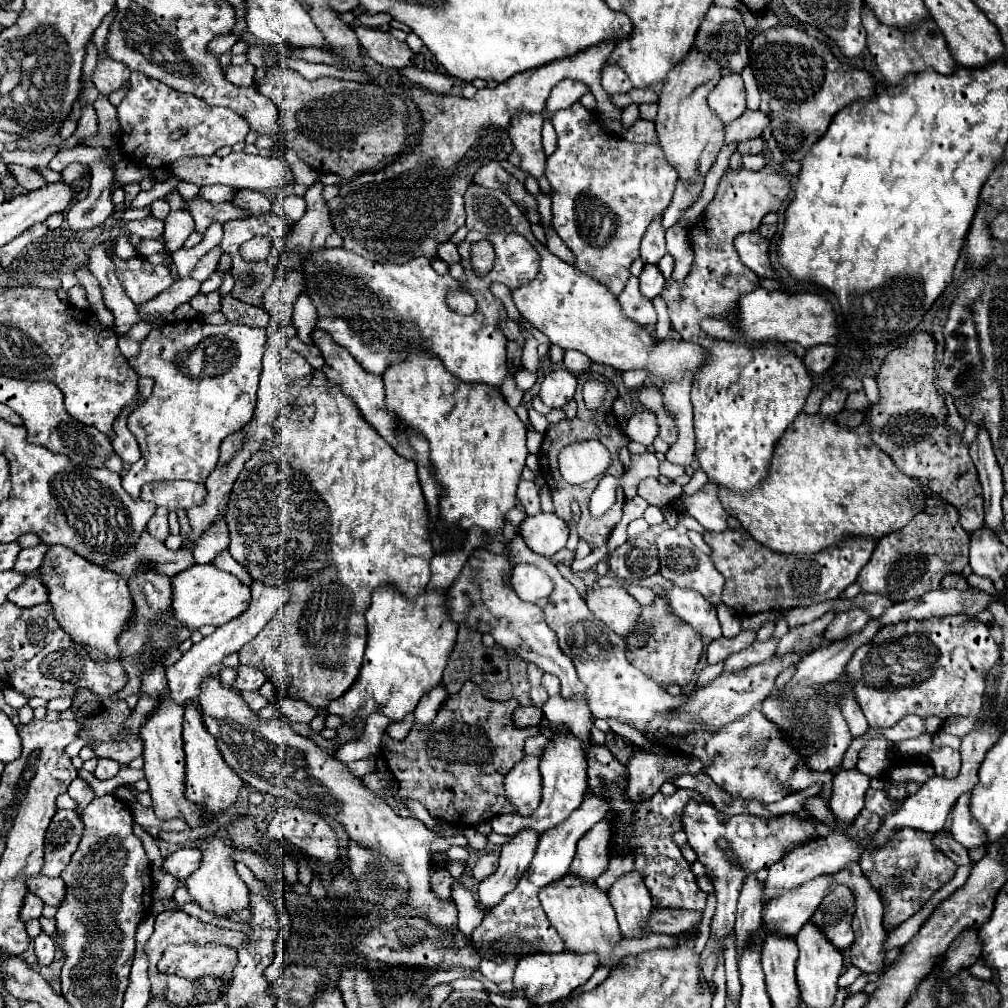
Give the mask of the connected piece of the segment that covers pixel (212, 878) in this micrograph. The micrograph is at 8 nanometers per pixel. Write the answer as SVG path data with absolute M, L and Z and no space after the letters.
M208 839L204 843L198 845L200 849L204 849L204 857L202 857L202 865L200 869L196 869L188 879L188 893L190 897L208 913L222 917L222 919L230 919L232 913L236 911L244 911L248 909L248 885L238 877L236 869L234 869L234 859L230 857L230 847L222 841L222 839Z

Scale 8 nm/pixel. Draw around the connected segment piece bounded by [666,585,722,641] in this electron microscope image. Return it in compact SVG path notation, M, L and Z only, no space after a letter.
M672 587L666 591L668 609L680 619L686 621L694 631L698 631L706 641L722 637L722 627L716 617L716 609L700 593L692 589Z

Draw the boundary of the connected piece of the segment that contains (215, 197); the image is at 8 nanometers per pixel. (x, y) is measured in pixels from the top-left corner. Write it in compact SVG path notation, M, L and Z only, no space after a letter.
M212 185L212 187L202 187L198 197L206 199L206 201L232 201L234 199L234 189L232 187L220 187L220 185Z

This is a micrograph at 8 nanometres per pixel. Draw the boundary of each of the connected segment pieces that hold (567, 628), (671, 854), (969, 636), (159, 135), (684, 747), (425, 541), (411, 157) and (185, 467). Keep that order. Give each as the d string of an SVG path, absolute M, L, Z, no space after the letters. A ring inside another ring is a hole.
M520 535L512 543L508 543L508 549L512 563L534 563L542 571L546 571L550 579L556 583L554 591L550 593L550 603L544 607L544 615L548 619L548 625L558 635L560 649L572 657L580 681L588 687L588 705L592 715L600 719L616 719L642 731L644 735L648 733L650 739L656 739L648 731L650 717L674 711L682 707L690 697L686 693L670 695L660 685L656 685L656 681L648 679L642 671L638 671L626 659L626 641L614 631L608 631L608 627L604 627L604 623L600 623L600 619L596 619L592 611L588 611L586 601L580 597L576 587L560 575L556 565L552 565L546 557L530 551L520 539Z
M590 741L586 747L586 759L588 759L590 793L608 799L606 821L610 823L612 829L608 869L598 877L596 885L602 891L608 891L616 883L616 879L620 879L630 871L638 871L644 877L654 907L702 911L706 907L706 893L700 891L696 877L690 869L690 863L682 857L680 847L674 843L672 835L676 831L682 831L684 827L682 815L690 799L696 799L700 803L710 803L710 801L692 789L678 789L674 795L656 793L654 797L648 797L644 801L632 801L628 799L628 789L626 789L628 787L626 767L610 753L610 749L604 743Z
M948 615L924 621L904 621L898 625L882 627L868 643L860 645L846 673L852 681L854 697L864 711L868 723L874 727L892 727L904 715L916 713L920 717L938 715L942 719L964 715L978 717L986 695L988 671L1000 661L1000 645L990 637L988 627L970 615Z
M132 72L129 82L132 83L126 99L118 105L118 123L120 123L120 149L136 165L162 167L170 165L176 159L184 157L204 157L212 155L224 145L236 145L244 141L250 131L248 119L228 111L224 107L212 107L196 95L184 95L160 81ZM172 131L184 131L176 141L170 139Z
M752 709L744 719L736 719L736 723L728 723L728 727L720 727L718 731L696 729L682 739L674 735L662 735L662 741L676 751L692 755L700 759L704 765L704 773L712 777L712 781L728 791L734 799L756 799L762 803L776 803L794 791L802 791L810 785L820 785L820 799L830 803L832 799L832 779L830 771L814 771L806 767L800 755L792 749L792 745L782 737L778 727L764 719L760 709Z
M308 387L302 391L296 407L291 407L289 413L287 409L280 409L280 414L274 423L274 434L280 434L276 441L270 445L262 447L258 453L254 453L246 463L244 469L240 471L238 479L232 485L230 491L230 501L228 501L228 513L226 513L226 523L230 529L230 547L228 551L232 557L246 567L246 571L252 575L254 581L276 585L276 587L288 587L290 597L280 611L268 621L268 625L240 649L240 663L248 663L264 671L264 675L274 681L276 691L280 697L292 697L292 699L302 699L314 709L322 711L332 699L342 697L352 683L358 677L358 671L362 667L364 659L364 649L366 649L366 619L364 613L370 607L372 591L382 585L396 585L396 589L406 597L406 599L416 599L420 591L424 593L428 581L430 581L430 559L434 557L434 547L430 539L430 515L426 507L426 499L422 495L418 477L416 477L416 465L404 457L400 457L360 415L358 407L340 391L340 387L334 387L332 391L324 387Z
M606 39L598 45L578 51L576 55L570 55L568 59L556 59L556 63L548 63L544 67L538 67L536 71L524 71L520 75L514 75L512 79L500 83L494 89L488 89L488 87L478 89L476 97L472 97L472 99L412 89L410 95L426 119L424 141L420 141L414 151L404 153L396 163L388 165L386 169L362 173L352 179L344 179L340 195L334 197L332 201L328 201L336 233L340 233L344 237L344 247L348 247L350 251L354 251L370 261L380 261L380 263L406 263L418 255L432 259L436 255L436 245L442 241L448 241L464 225L464 219L466 219L464 191L472 183L478 167L496 159L496 155L502 151L502 145L508 139L510 119L516 111L542 113L544 103L550 95L550 89L562 79L576 79L590 87L590 93L600 103L598 113L602 117L620 119L620 109L610 103L608 93L600 85L602 65L606 63L606 59L614 47L616 47L616 39Z
M210 225L204 233L204 239L190 249L176 249L172 253L174 267L178 271L178 279L152 303L144 303L144 307L138 305L138 315L142 321L146 321L152 331L146 339L140 341L140 353L136 357L130 357L128 363L130 367L142 375L154 379L154 391L150 399L134 409L128 417L128 429L134 433L138 445L140 445L140 461L136 461L126 475L122 477L122 487L132 495L134 499L140 499L140 489L146 483L154 481L174 481L184 477L194 483L204 483L210 471L216 467L218 461L218 447L236 429L246 425L252 415L254 415L254 405L256 405L256 391L258 391L258 379L262 373L262 353L266 347L266 331L264 329L254 329L248 325L234 325L234 323L224 323L224 325L208 325L204 321L174 321L174 323L158 323L162 313L170 313L174 307L180 303L188 303L198 291L200 283L190 277L190 271L196 267L202 255L206 255L210 249L214 249L222 239L222 225Z

